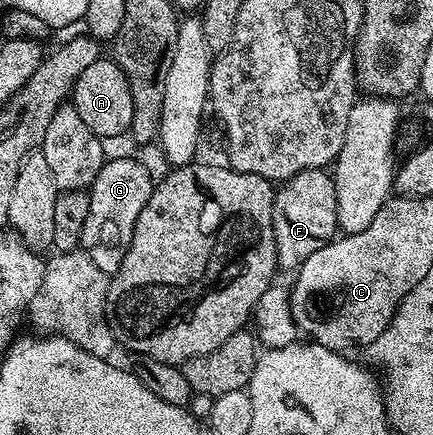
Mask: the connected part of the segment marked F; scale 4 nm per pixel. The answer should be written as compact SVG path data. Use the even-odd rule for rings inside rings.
M328 169L304 170L284 179L273 195L273 231L277 264L282 271L296 272L307 260L338 237L336 194L333 175Z

